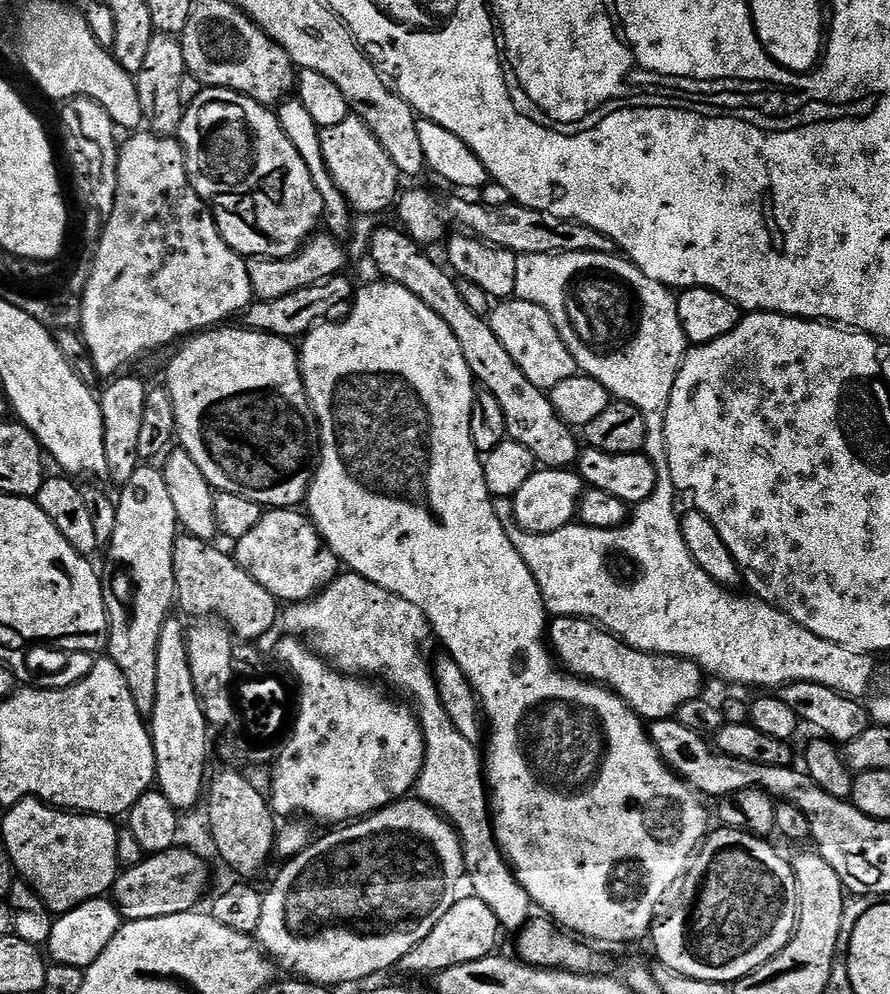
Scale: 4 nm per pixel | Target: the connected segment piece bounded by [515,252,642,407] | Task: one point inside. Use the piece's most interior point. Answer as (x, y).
(542, 278)

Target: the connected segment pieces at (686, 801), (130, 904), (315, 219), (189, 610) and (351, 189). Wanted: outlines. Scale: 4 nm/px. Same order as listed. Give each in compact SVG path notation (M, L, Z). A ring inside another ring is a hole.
M391 282L379 283L380 284L368 284L361 290L361 292L359 289L359 291L355 293L354 299L350 304L352 313L350 313L341 324L332 324L333 322L321 322L317 324L311 332L303 337L302 343L304 343L304 345L299 345L298 348L300 376L304 379L306 398L308 399L308 404L312 408L314 427L318 433L318 459L314 465L312 481L308 487L306 515L318 530L320 539L327 544L330 551L336 555L337 560L340 561L341 565L343 565L347 571L356 572L362 578L366 578L370 582L374 582L378 586L382 586L386 590L390 590L402 598L406 598L406 602L418 606L418 610L422 610L422 614L428 619L429 625L434 629L435 639L437 636L437 638L444 643L443 651L451 656L452 661L454 661L454 663L456 663L462 670L462 674L466 674L470 686L476 692L476 699L480 701L482 715L486 721L486 745L488 744L488 756L486 752L486 791L490 801L492 835L496 839L497 847L504 853L504 859L511 865L512 873L516 875L516 881L524 887L526 894L532 900L533 905L535 905L545 917L555 921L561 929L567 930L569 933L575 934L577 937L587 938L592 942L600 942L596 940L605 940L608 944L628 944L631 940L642 939L643 936L645 939L645 937L649 935L654 921L657 919L656 907L663 902L664 895L666 895L675 884L677 887L677 885L681 883L682 877L687 873L690 867L690 861L693 859L694 853L699 849L702 841L705 839L706 833L709 831L710 824L700 824L700 809L704 807L704 804L702 803L701 797L693 792L692 789L689 788L667 764L665 764L664 759L657 754L656 747L652 744L652 739L648 736L645 721L637 716L635 708L629 708L627 702L625 702L621 696L615 696L614 693L609 692L607 688L602 688L598 684L593 684L589 681L580 679L578 676L565 674L563 671L558 670L557 665L554 663L553 653L550 651L549 645L546 643L546 613L544 610L544 603L540 597L540 591L538 590L538 582L534 582L534 574L530 574L530 566L526 566L526 562L522 562L522 554L518 554L518 550L510 542L508 528L498 518L493 497L488 493L486 478L483 476L481 453L477 452L476 447L474 446L474 438L470 438L470 410L472 409L472 403L476 397L477 389L474 387L472 368L466 366L466 356L462 354L462 346L458 346L458 338L454 338L450 326L446 326L446 322L442 322L442 318L438 318L438 314L434 314L434 310L430 310L430 306L426 306L426 302L414 298L414 294L410 294L410 290L406 290L406 286Z
M183 846L148 854L141 864L119 873L112 886L110 899L125 921L166 918L170 914L193 911L208 888L208 864Z
M204 86L191 97L180 119L178 139L184 147L186 170L194 190L204 199L216 219L222 238L238 255L261 260L287 260L317 231L323 217L323 198L315 189L306 162L280 124L262 128L262 110L270 118L271 107L262 105L230 88Z
M182 534L177 537L175 546L171 554L171 562L174 564L174 582L175 582L175 605L186 614L196 616L192 618L206 618L208 614L216 614L224 626L242 642L256 642L262 637L274 624L277 623L280 608L274 596L270 594L264 586L259 586L254 578L248 574L228 553L222 552L214 547L213 543L200 540L196 536Z
M349 114L338 126L321 129L320 140L327 170L353 213L376 216L393 207L400 192L400 175L364 120Z

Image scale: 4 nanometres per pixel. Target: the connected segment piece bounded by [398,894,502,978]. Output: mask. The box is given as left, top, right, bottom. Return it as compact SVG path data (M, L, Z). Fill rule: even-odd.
M474 894L467 895L461 895L454 901L450 910L438 918L438 926L434 926L434 930L430 930L430 934L426 934L426 938L422 938L422 942L418 942L418 946L414 946L414 950L400 960L399 971L404 971L408 976L432 978L450 967L476 962L497 951L496 939L502 935L502 929L498 918L494 918L494 910L490 910L490 906Z

